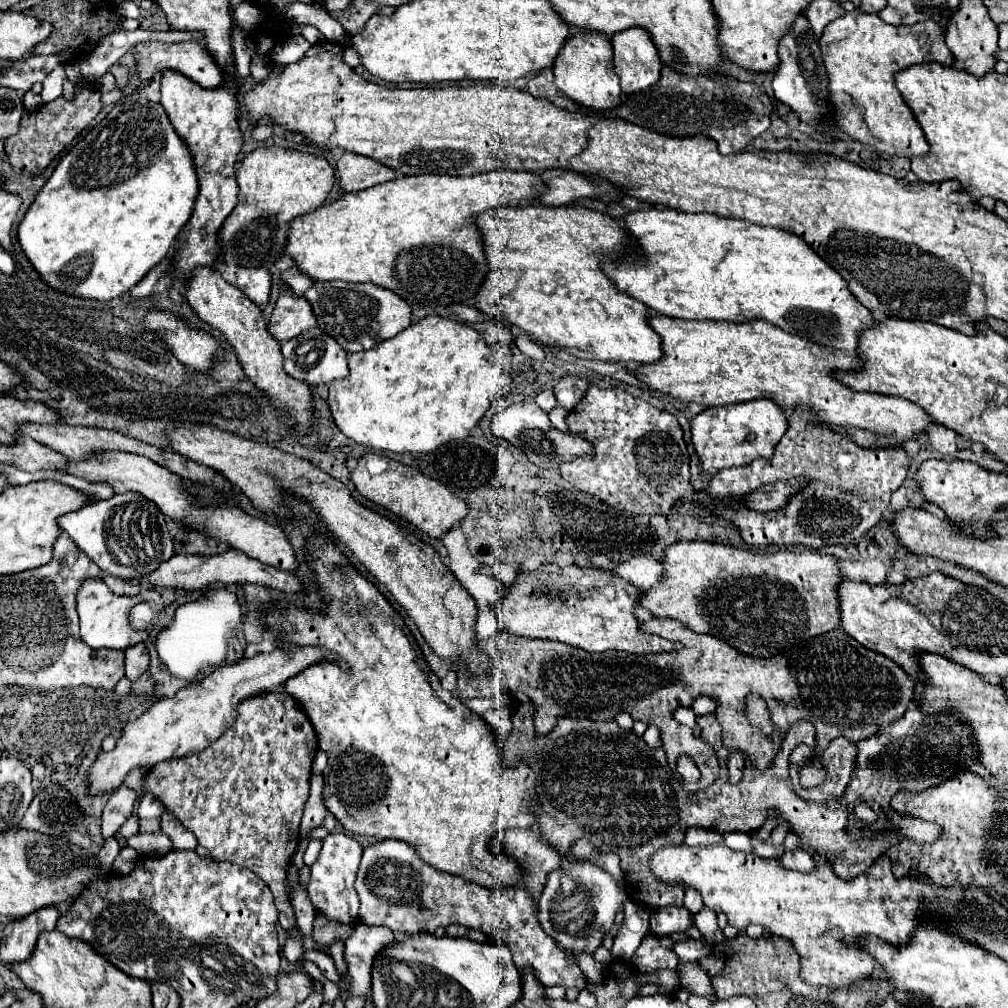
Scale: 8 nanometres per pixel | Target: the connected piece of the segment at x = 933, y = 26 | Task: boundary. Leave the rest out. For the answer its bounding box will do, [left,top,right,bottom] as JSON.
[818,9,954,157]

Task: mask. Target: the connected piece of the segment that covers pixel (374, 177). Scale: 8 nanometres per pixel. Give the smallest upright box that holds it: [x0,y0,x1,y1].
[338,151,396,191]

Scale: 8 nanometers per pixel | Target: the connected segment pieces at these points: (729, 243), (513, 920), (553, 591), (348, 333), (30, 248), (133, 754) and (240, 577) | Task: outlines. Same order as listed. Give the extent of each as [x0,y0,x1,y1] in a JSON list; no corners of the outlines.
[[604,207,876,355],[356,839,588,987],[494,567,682,655],[304,281,410,353],[18,95,198,301],[90,647,338,795],[142,549,304,593]]

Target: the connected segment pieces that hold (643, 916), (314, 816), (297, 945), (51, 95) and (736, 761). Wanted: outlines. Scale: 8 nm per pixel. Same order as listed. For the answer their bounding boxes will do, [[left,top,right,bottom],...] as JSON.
[[612,901,650,961],[300,773,326,837],[282,937,304,963],[42,65,66,103],[728,751,744,783]]

